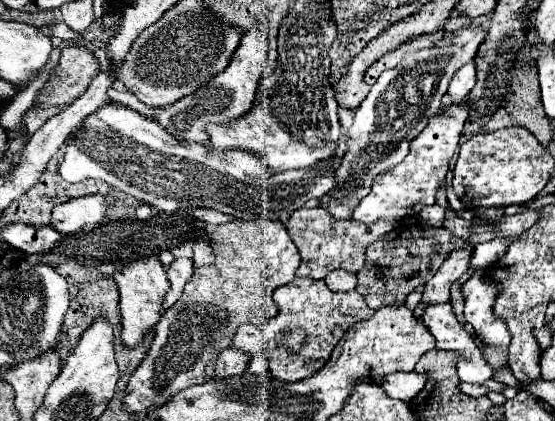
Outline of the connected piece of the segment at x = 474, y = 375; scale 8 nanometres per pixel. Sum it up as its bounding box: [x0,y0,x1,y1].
[419,302,493,384]

